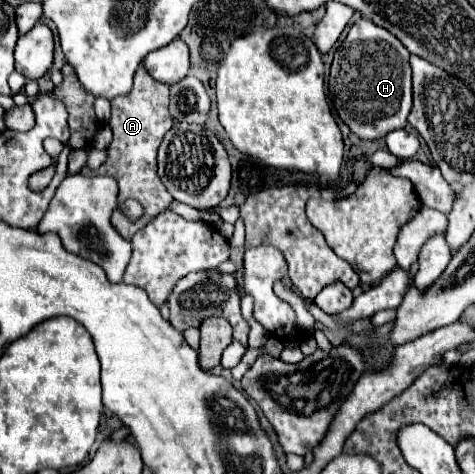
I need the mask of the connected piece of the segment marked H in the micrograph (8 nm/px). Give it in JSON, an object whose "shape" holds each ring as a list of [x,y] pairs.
{"shape":[[[362,17],[358,19],[338,51],[334,53],[332,61],[332,71],[328,77],[328,97],[340,115],[340,119],[350,127],[352,133],[356,133],[360,139],[380,139],[386,137],[394,129],[406,127],[406,119],[412,109],[412,73],[410,73],[410,63],[408,63],[408,49],[394,37],[390,31],[374,25],[370,19]]]}

